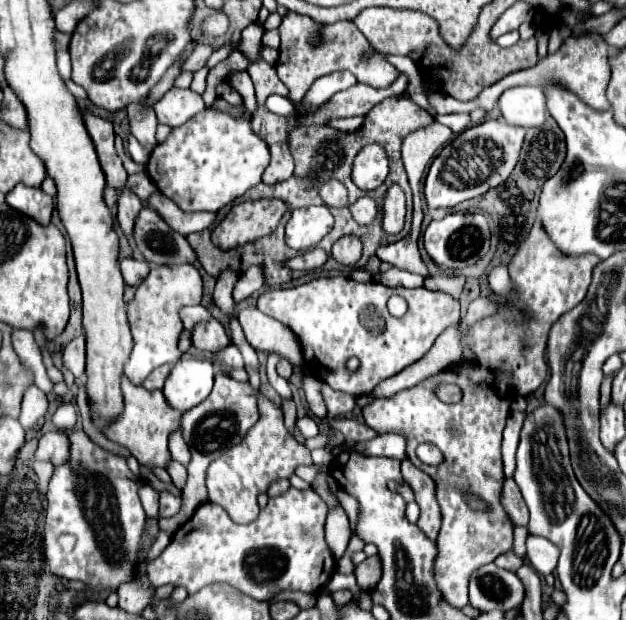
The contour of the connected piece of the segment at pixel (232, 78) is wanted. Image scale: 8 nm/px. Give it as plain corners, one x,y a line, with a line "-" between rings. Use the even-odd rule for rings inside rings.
234,72
228,76
228,84
244,98
246,108
252,112
252,102
256,100
256,94
254,94
254,86
252,86
250,76
246,72

